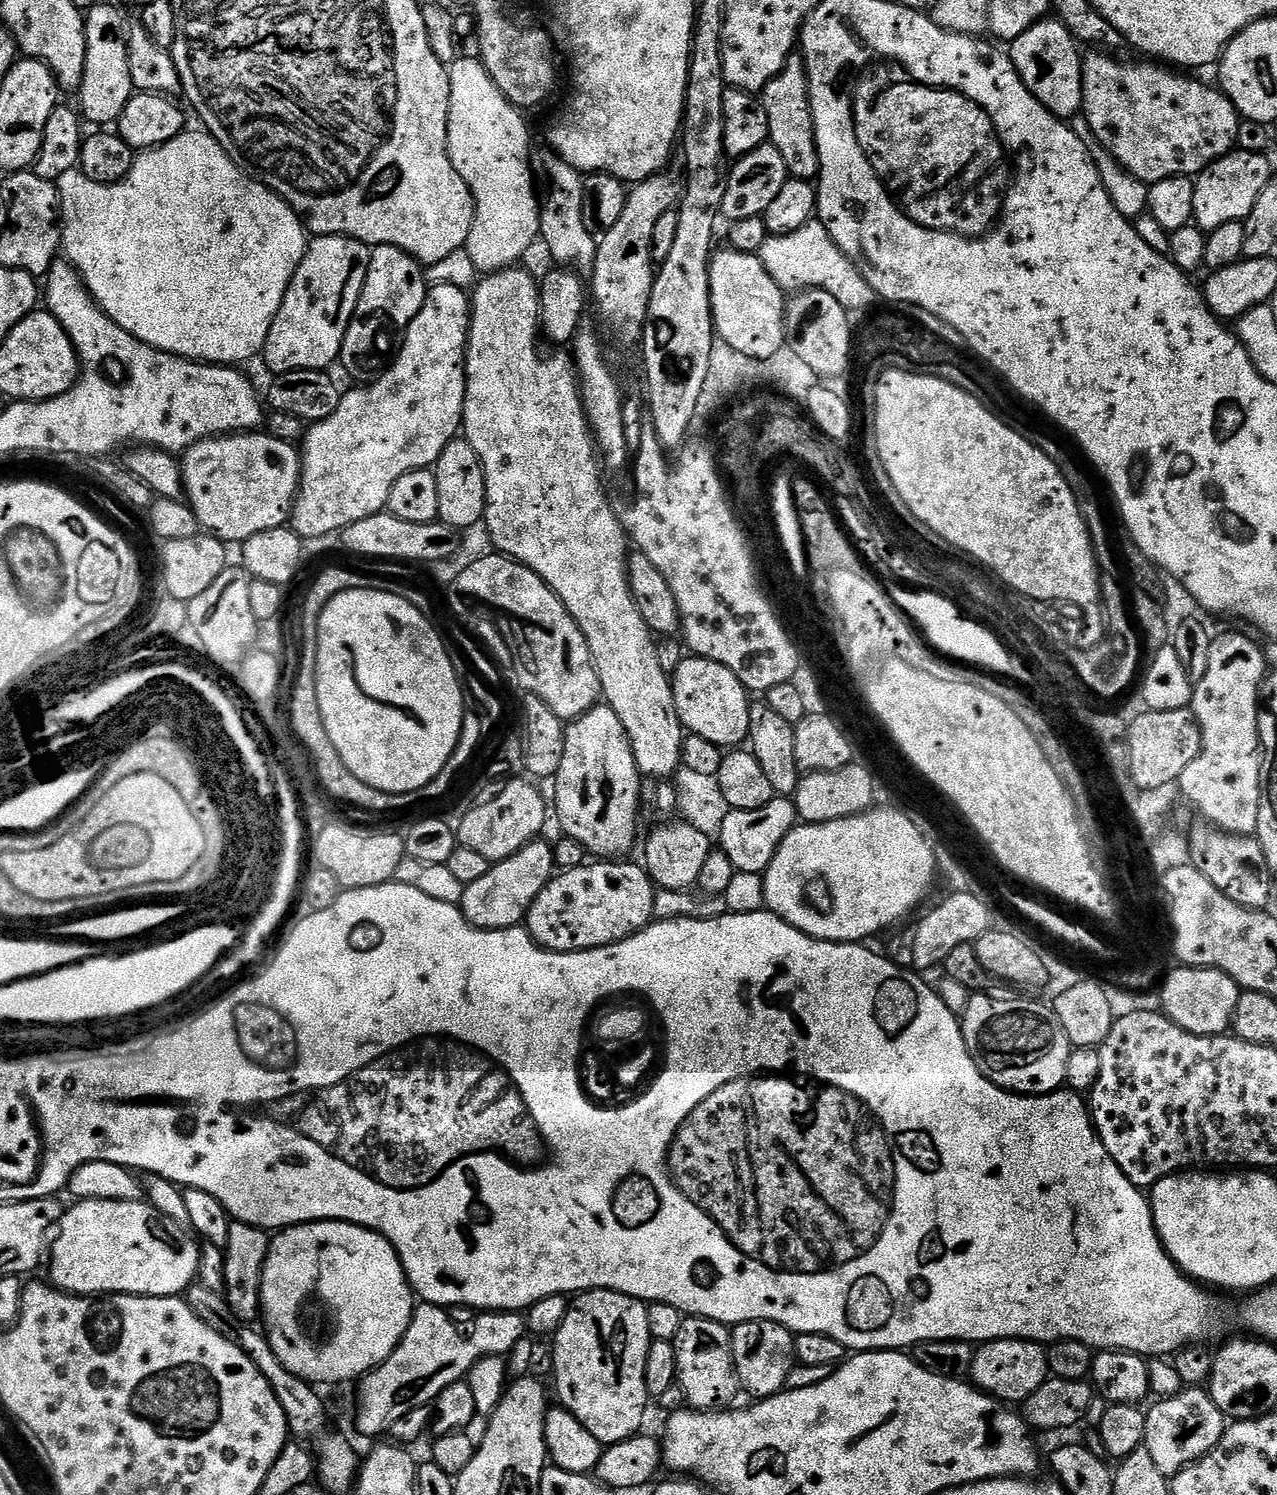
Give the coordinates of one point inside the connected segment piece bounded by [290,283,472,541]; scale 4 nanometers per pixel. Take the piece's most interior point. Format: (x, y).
(402, 421)

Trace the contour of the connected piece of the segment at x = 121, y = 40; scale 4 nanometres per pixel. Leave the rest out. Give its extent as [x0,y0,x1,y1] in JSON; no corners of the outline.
[78,4,134,125]

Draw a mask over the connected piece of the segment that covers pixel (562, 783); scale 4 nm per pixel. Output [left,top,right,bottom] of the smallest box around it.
[554,702,642,858]

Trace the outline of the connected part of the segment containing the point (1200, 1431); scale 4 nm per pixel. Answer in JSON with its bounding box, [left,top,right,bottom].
[1142,1386,1226,1478]

